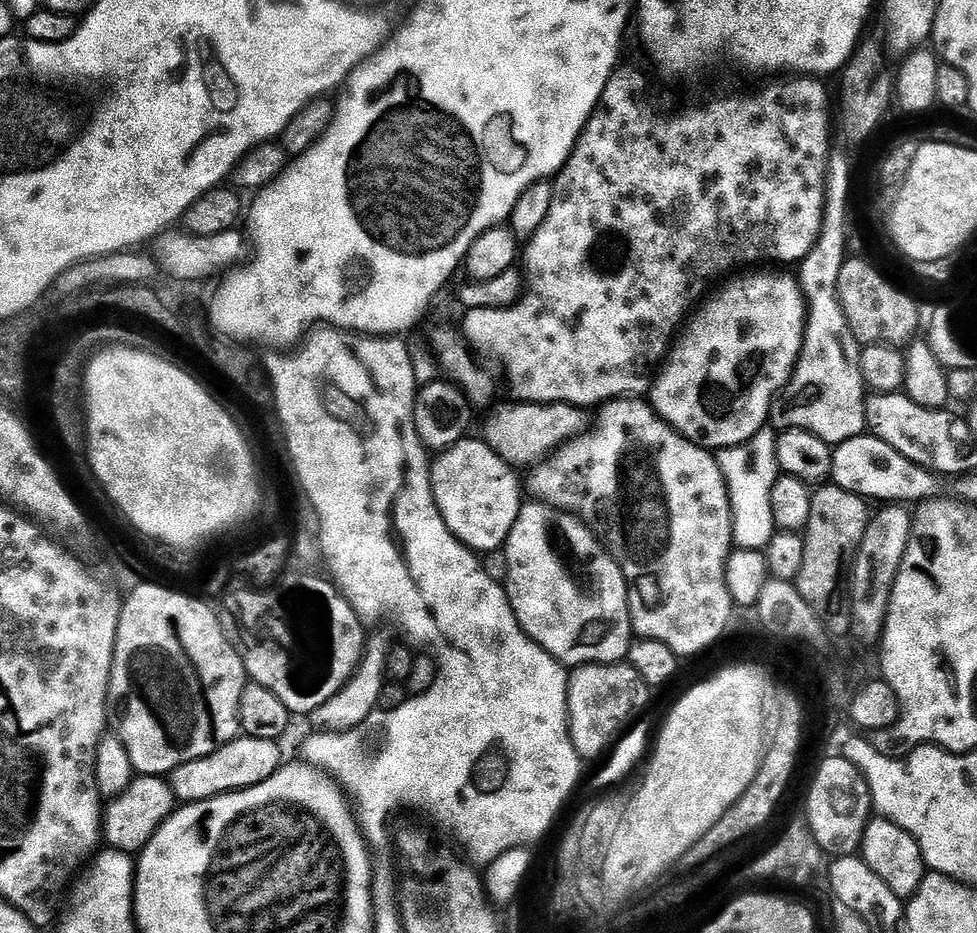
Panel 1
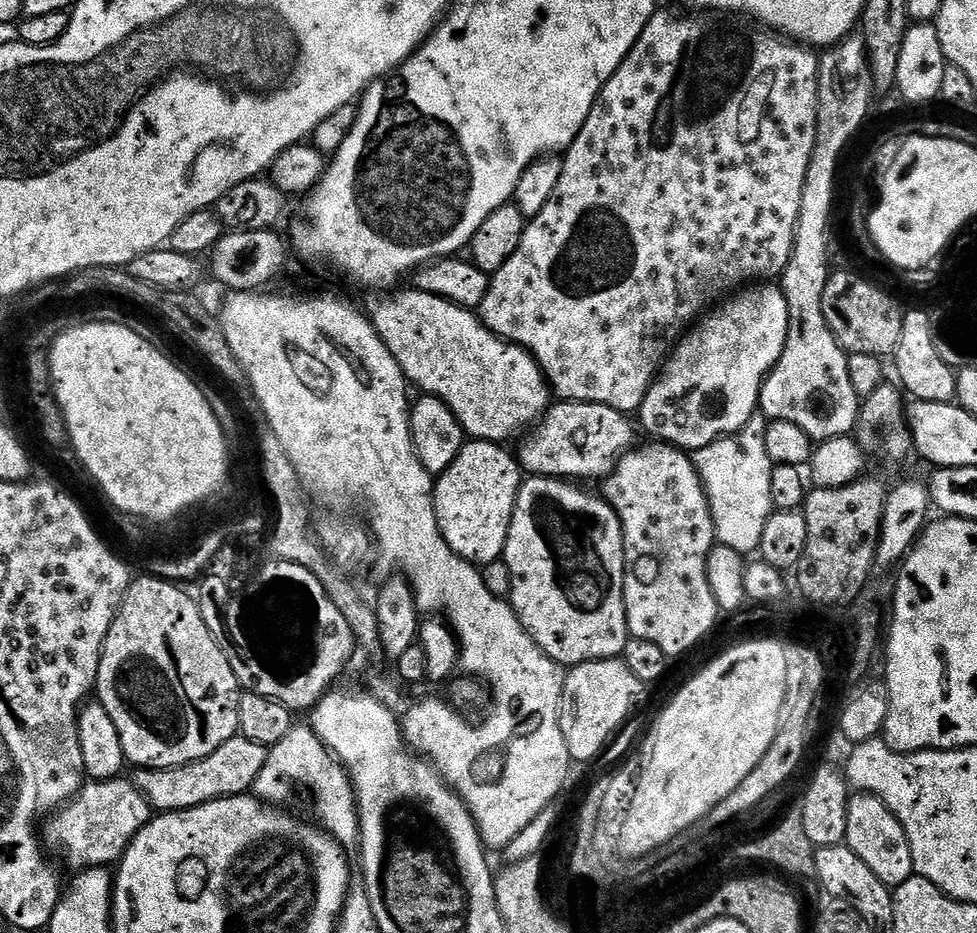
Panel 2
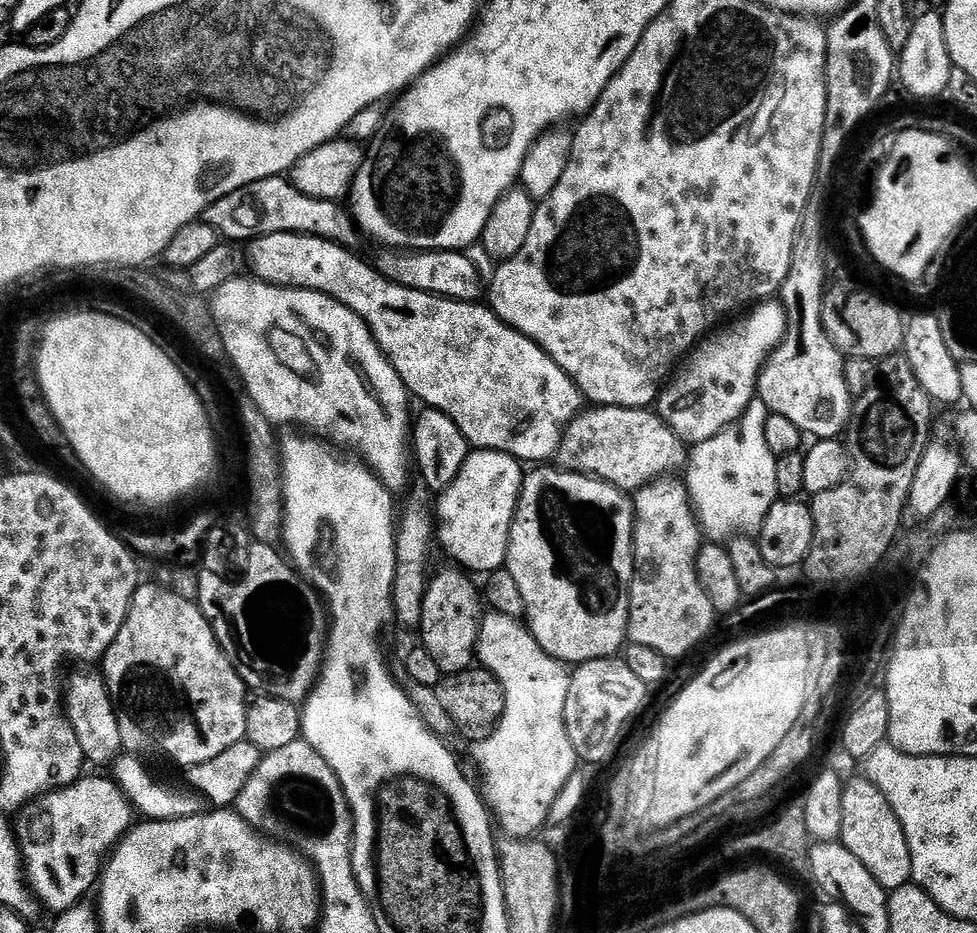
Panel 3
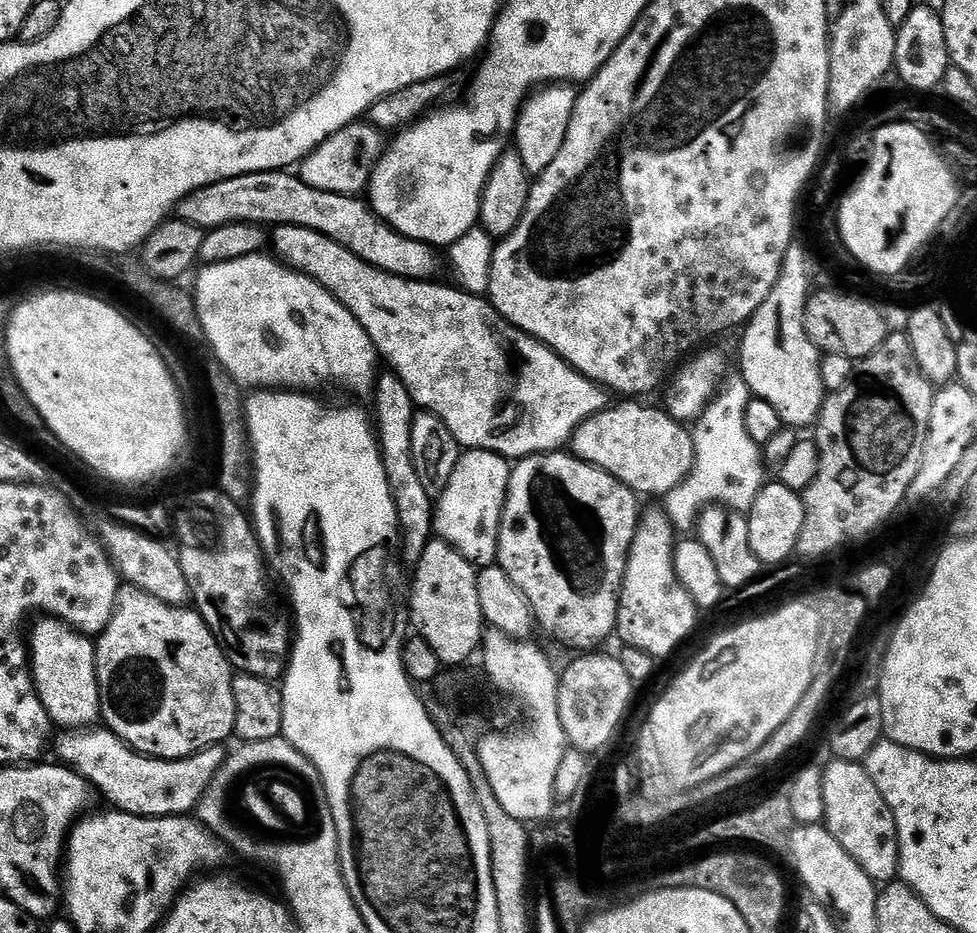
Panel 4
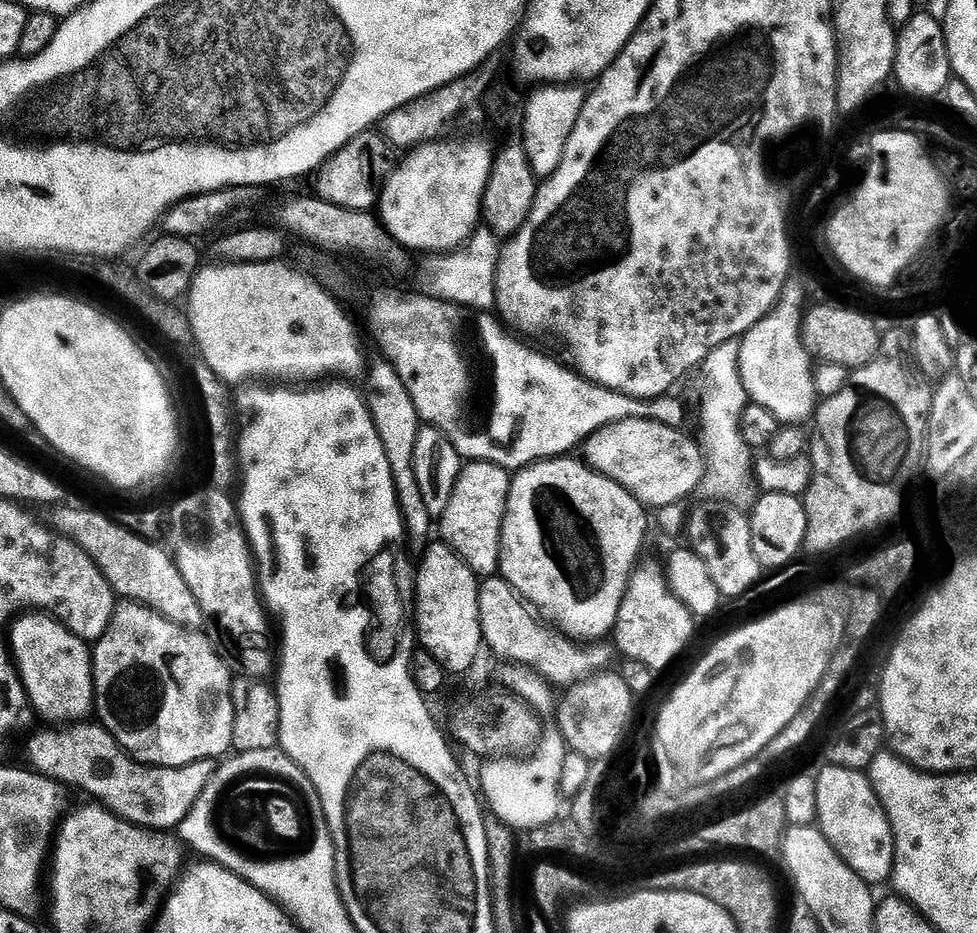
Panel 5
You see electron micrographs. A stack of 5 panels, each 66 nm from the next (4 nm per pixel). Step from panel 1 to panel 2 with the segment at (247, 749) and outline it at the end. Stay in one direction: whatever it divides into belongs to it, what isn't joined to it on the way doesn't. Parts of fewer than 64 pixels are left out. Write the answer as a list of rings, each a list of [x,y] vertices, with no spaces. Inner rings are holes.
[[[237,734],[222,746],[218,746],[218,750],[214,750],[214,754],[201,760],[195,760],[193,764],[183,764],[177,768],[139,769],[135,773],[137,776],[134,776],[134,783],[143,792],[153,809],[159,810],[161,813],[185,812],[188,808],[197,808],[199,804],[209,804],[211,800],[223,800],[226,796],[239,796],[247,793],[253,787],[259,772],[266,766],[268,751],[269,749],[265,745],[250,742],[245,736]]]

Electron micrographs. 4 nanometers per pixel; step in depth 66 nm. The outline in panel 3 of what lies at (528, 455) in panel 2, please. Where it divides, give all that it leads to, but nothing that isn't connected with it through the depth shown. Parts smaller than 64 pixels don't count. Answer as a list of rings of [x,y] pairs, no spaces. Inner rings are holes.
[[[592,406],[567,425],[554,460],[569,472],[594,476],[621,490],[639,490],[662,476],[676,474],[687,465],[689,449],[665,420],[646,408]]]

